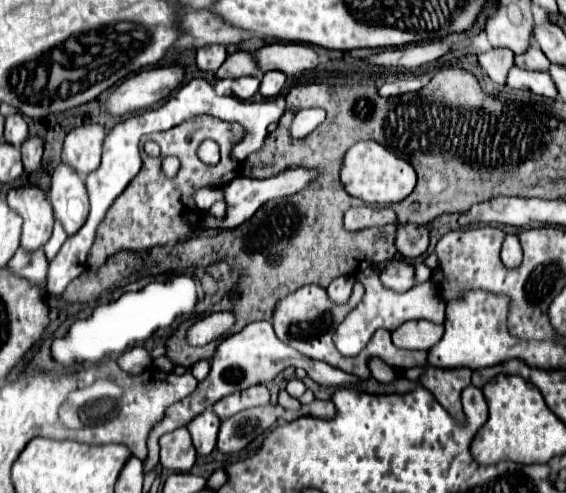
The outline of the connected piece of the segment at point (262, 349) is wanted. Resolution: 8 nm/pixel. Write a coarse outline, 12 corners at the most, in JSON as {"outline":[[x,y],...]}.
{"outline":[[253,321],[217,347],[207,379],[149,435],[187,425],[219,399],[303,367],[315,383],[345,387],[351,373],[309,359]]}

